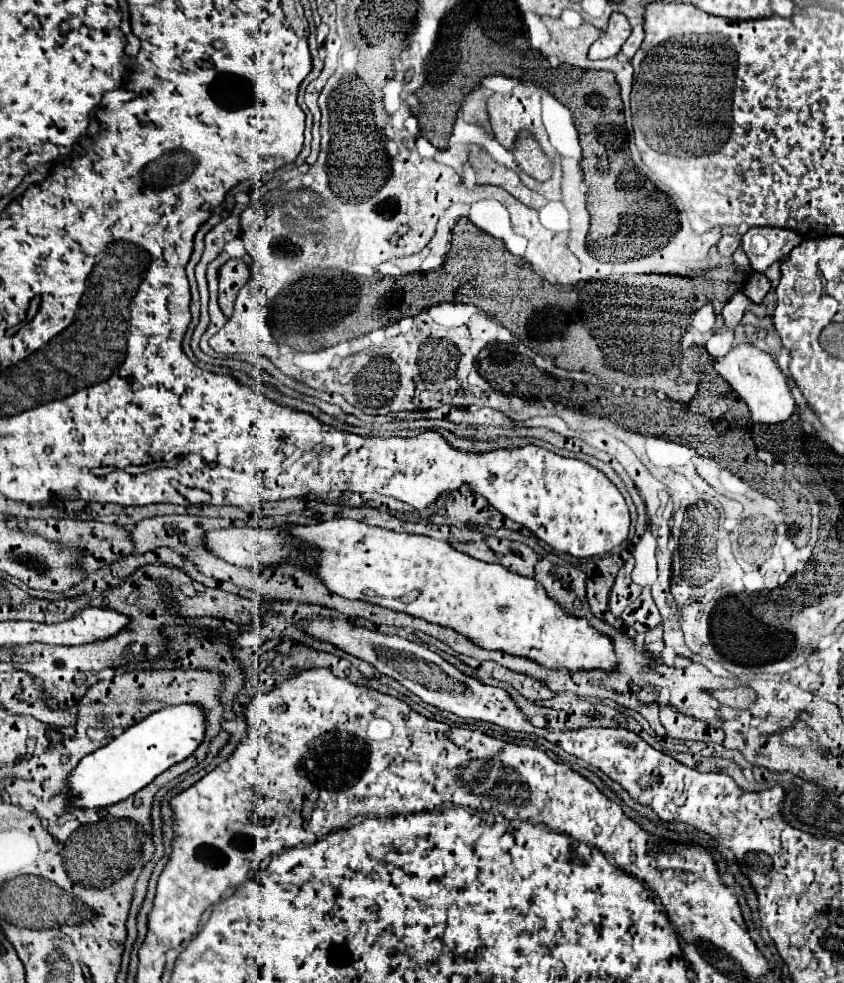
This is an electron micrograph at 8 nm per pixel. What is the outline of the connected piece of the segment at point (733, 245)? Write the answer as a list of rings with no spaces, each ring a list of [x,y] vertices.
[[[730,235],[722,236],[717,245],[722,257],[731,257],[739,246],[740,240]]]

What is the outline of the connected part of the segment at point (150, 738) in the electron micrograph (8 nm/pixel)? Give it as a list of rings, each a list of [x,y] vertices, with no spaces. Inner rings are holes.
[[[192,704],[170,706],[114,736],[106,746],[84,756],[68,774],[68,804],[74,808],[104,808],[136,794],[158,774],[188,758],[204,738],[204,710]]]

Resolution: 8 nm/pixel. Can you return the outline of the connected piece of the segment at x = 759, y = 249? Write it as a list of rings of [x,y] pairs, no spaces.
[[[753,227],[744,234],[742,248],[750,260],[752,270],[766,272],[766,268],[786,258],[792,248],[802,242],[802,236],[794,230],[775,227]]]

